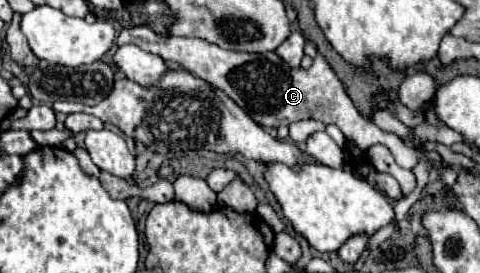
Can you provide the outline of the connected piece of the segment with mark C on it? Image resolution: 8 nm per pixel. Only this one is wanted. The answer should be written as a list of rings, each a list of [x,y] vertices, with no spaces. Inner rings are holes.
[[[135,26],[129,30],[121,30],[117,36],[117,44],[135,44],[145,52],[159,54],[163,60],[183,66],[189,72],[197,74],[199,78],[205,78],[215,88],[221,88],[233,98],[257,124],[261,126],[289,126],[291,122],[313,118],[321,120],[323,124],[337,124],[339,130],[347,136],[347,140],[353,140],[361,150],[369,150],[375,144],[383,144],[391,150],[397,164],[401,168],[413,170],[419,162],[425,160],[425,152],[419,148],[407,146],[401,138],[397,138],[391,132],[383,132],[377,128],[371,120],[365,120],[357,108],[353,106],[351,98],[347,96],[341,80],[331,74],[331,68],[327,60],[317,54],[311,68],[293,68],[283,58],[279,58],[275,52],[267,54],[237,54],[229,50],[221,50],[215,44],[209,44],[199,38],[177,38],[177,36],[159,36],[147,26]]]

